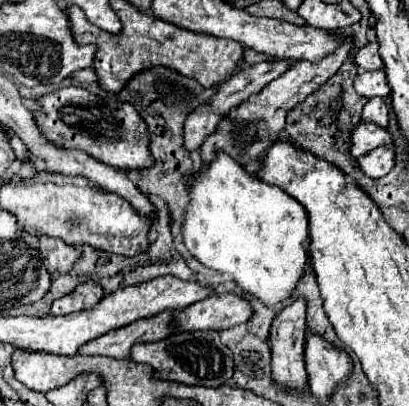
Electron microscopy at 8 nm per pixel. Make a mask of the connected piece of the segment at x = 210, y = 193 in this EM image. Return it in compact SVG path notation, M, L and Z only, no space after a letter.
M219 152L215 164L207 172L189 178L189 210L183 222L183 238L187 250L207 268L213 268L221 274L231 274L233 282L249 296L261 300L265 306L275 306L289 298L299 286L305 266L309 260L309 232L307 232L307 212L295 202L287 192L277 186L261 182L257 176L249 174L239 166L229 154Z

